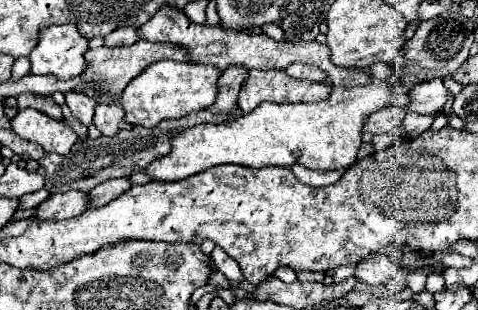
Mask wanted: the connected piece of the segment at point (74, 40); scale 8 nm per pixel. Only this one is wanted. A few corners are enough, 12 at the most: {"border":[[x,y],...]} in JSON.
{"border":[[74,24],[48,26],[32,74],[74,78],[88,66],[88,38]]}

